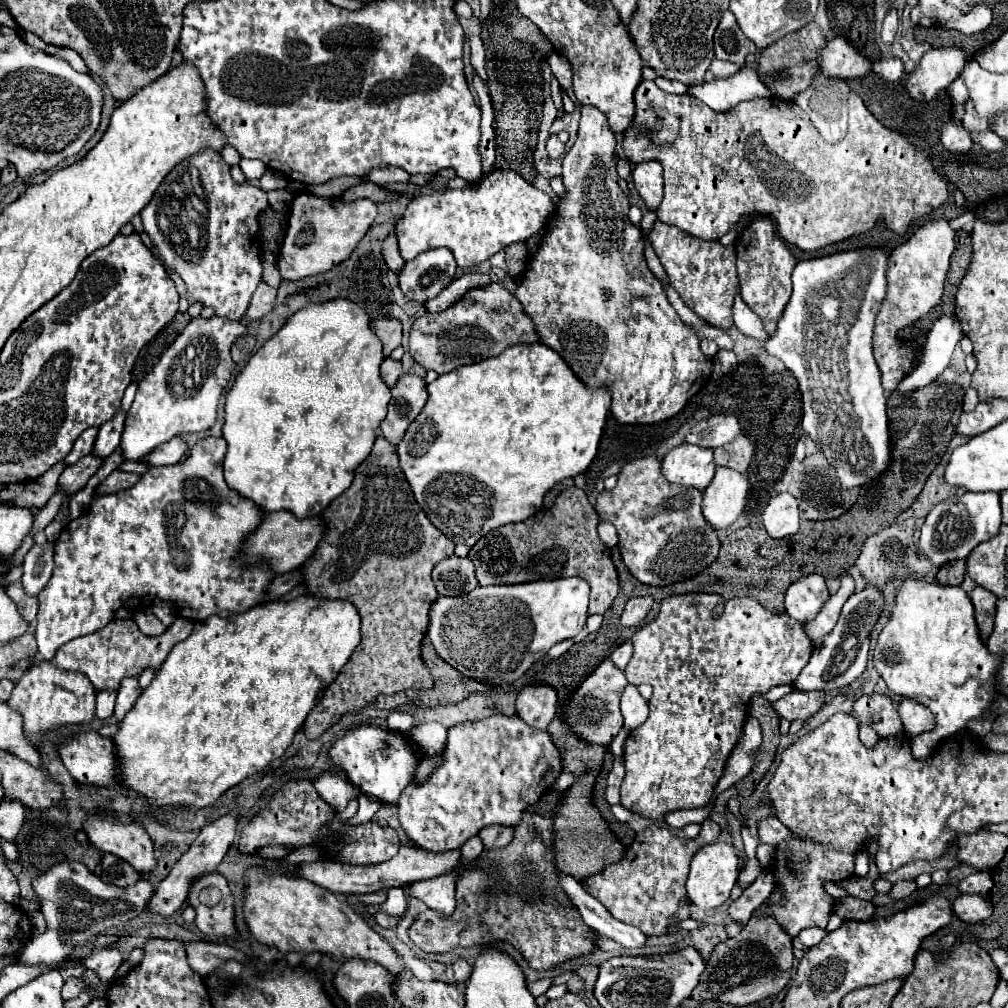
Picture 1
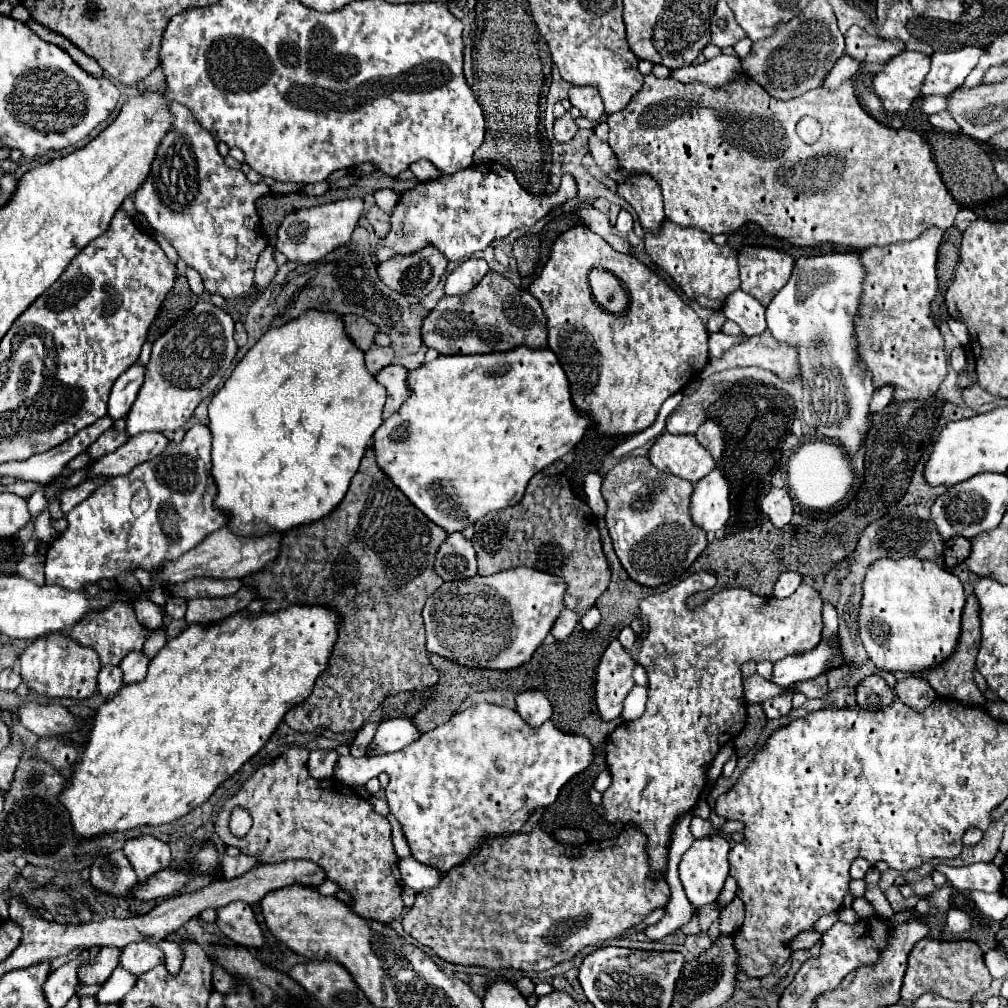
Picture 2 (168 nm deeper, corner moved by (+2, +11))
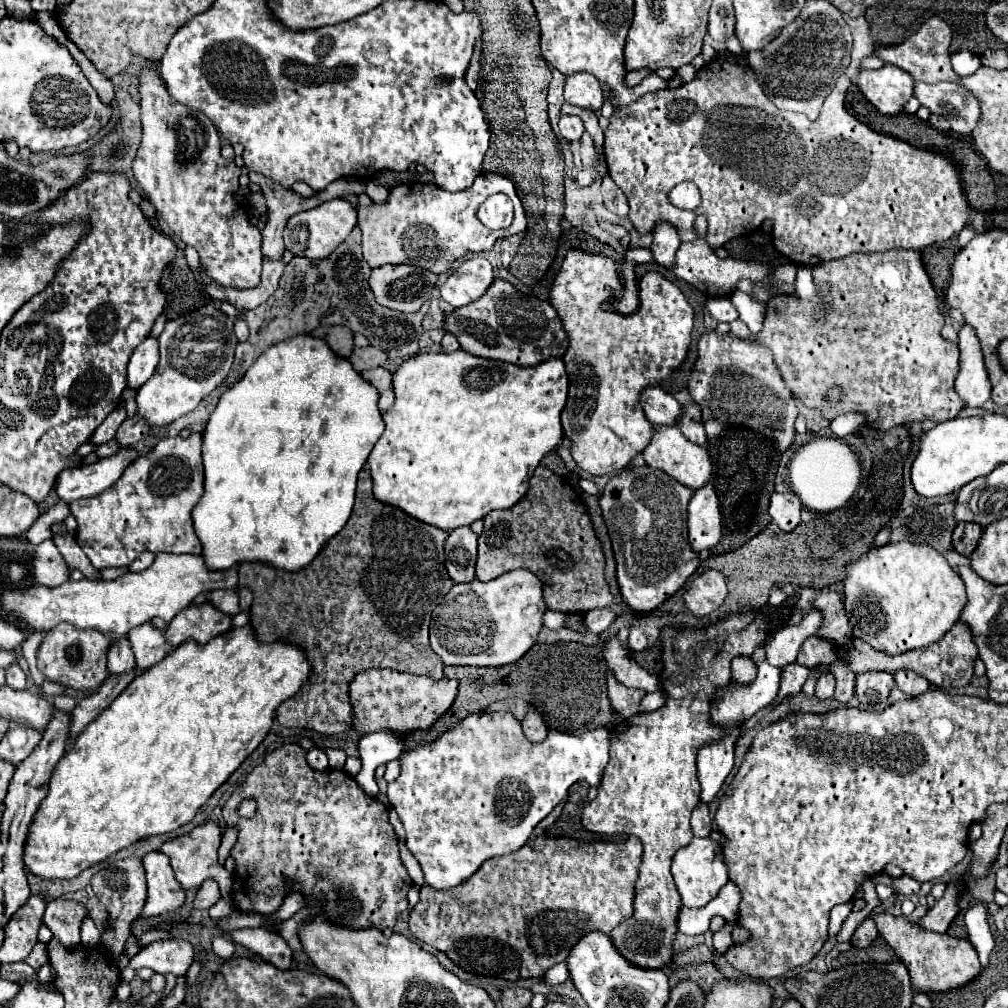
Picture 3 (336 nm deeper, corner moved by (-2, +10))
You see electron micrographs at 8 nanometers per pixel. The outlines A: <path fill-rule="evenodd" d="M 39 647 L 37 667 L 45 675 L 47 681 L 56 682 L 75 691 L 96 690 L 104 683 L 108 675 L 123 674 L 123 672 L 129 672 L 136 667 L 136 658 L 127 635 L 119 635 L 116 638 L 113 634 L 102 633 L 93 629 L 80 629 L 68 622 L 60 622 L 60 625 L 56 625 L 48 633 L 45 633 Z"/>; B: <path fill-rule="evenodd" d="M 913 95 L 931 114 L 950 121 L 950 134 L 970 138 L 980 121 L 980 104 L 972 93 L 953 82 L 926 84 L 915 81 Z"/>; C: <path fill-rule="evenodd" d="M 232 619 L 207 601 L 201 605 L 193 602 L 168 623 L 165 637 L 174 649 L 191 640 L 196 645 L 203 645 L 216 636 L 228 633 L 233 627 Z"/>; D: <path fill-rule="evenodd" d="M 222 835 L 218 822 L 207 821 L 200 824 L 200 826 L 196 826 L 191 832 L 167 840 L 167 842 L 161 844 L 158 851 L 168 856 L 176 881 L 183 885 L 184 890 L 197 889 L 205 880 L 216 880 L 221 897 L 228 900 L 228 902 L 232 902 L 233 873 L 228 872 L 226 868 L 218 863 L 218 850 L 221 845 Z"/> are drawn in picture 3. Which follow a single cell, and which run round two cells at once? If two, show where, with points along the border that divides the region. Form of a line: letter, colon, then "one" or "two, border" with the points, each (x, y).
A: two, border (116, 638), (106, 652), (107, 672), (109, 674)
B: one
C: one
D: one

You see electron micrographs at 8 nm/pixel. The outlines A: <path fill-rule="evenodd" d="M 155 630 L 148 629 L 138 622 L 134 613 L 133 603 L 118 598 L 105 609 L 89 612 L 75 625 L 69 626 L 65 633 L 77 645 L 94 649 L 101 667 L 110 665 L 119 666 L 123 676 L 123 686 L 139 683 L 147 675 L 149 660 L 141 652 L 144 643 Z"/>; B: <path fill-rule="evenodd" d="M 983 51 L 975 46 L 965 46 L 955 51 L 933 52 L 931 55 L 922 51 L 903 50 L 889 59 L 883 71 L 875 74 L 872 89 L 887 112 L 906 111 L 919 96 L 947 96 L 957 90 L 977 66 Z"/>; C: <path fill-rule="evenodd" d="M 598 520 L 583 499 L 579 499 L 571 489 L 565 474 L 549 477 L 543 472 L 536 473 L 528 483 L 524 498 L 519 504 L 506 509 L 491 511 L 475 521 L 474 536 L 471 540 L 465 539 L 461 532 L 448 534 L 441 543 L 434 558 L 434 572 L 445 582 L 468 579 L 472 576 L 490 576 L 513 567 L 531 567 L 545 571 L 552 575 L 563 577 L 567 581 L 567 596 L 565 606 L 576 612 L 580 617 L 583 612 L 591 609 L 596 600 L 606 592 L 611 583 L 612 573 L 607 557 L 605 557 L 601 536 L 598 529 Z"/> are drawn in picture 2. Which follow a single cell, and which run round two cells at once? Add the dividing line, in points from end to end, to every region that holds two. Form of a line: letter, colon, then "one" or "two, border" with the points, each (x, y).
A: two, border (140, 652), (129, 652), (119, 662), (119, 665)
B: two, border (931, 55), (931, 65), (920, 89), (921, 95)
C: two, border (471, 540), (475, 557), (477, 573)

